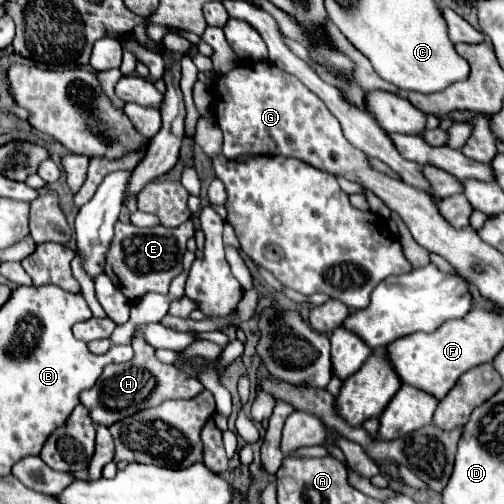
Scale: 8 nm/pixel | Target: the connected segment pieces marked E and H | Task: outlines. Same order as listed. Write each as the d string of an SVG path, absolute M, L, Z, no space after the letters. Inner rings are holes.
M118 222L114 240L106 258L106 274L122 290L128 300L138 300L148 292L168 294L170 282L184 270L182 258L186 254L186 242L194 236L192 222L184 222L176 228L154 226L138 228L130 222Z
M136 334L132 340L134 358L126 364L108 364L102 372L102 376L96 380L96 384L90 390L84 390L80 394L80 402L88 408L92 420L96 424L112 426L114 422L132 416L144 408L160 406L164 400L170 398L194 398L204 390L204 386L194 380L194 376L186 374L174 364L164 364L156 358L156 348L146 342L142 334Z

